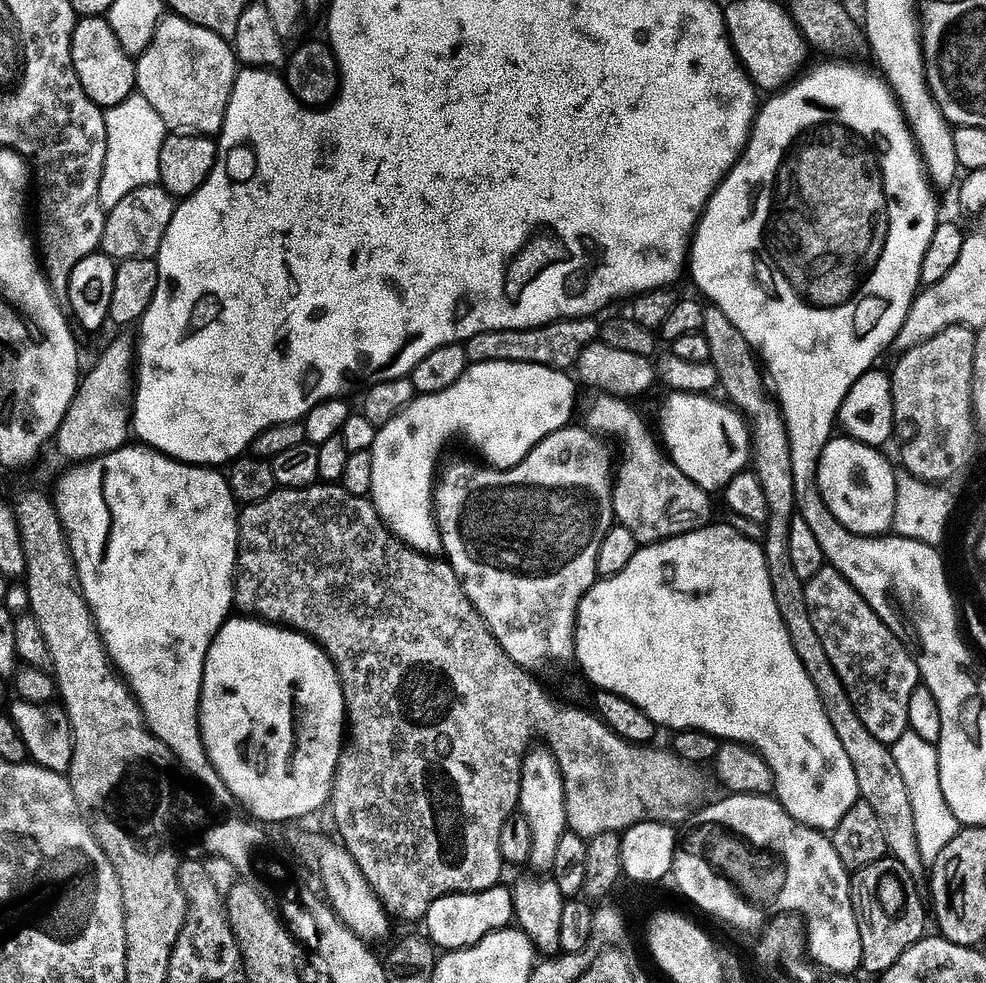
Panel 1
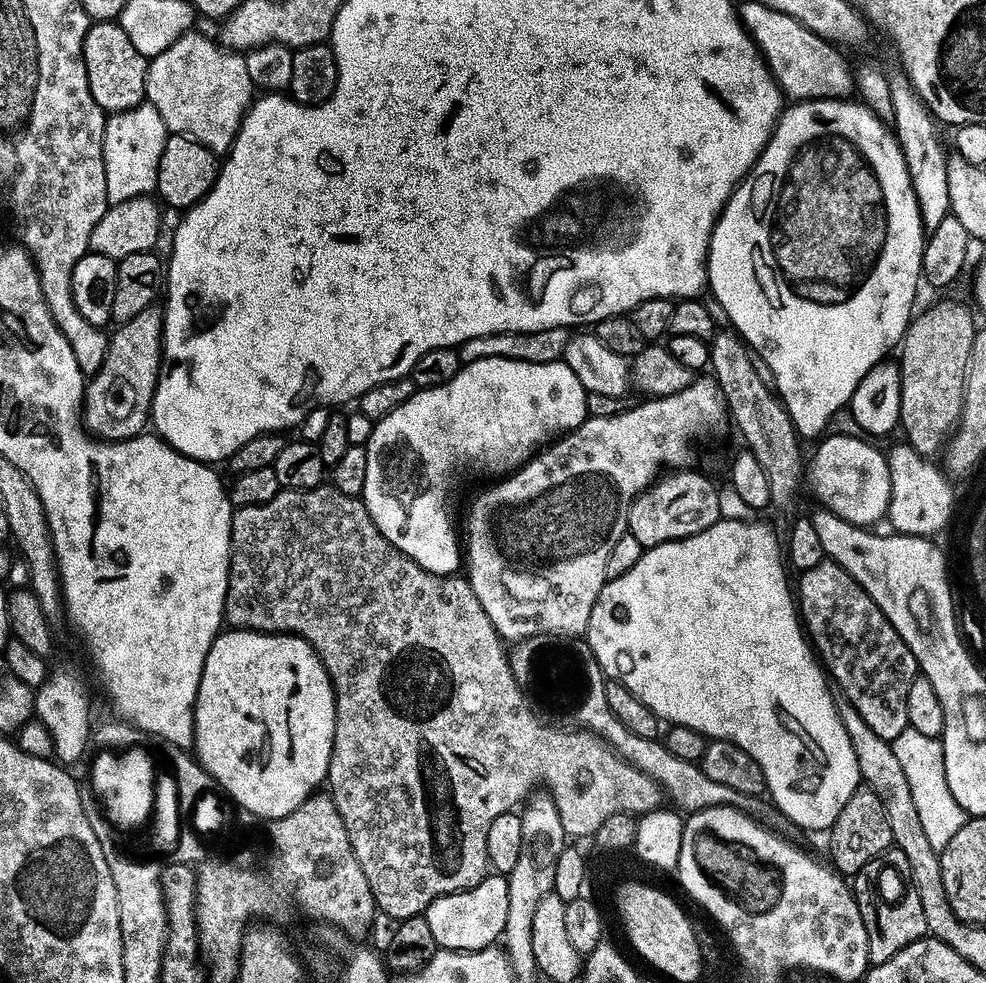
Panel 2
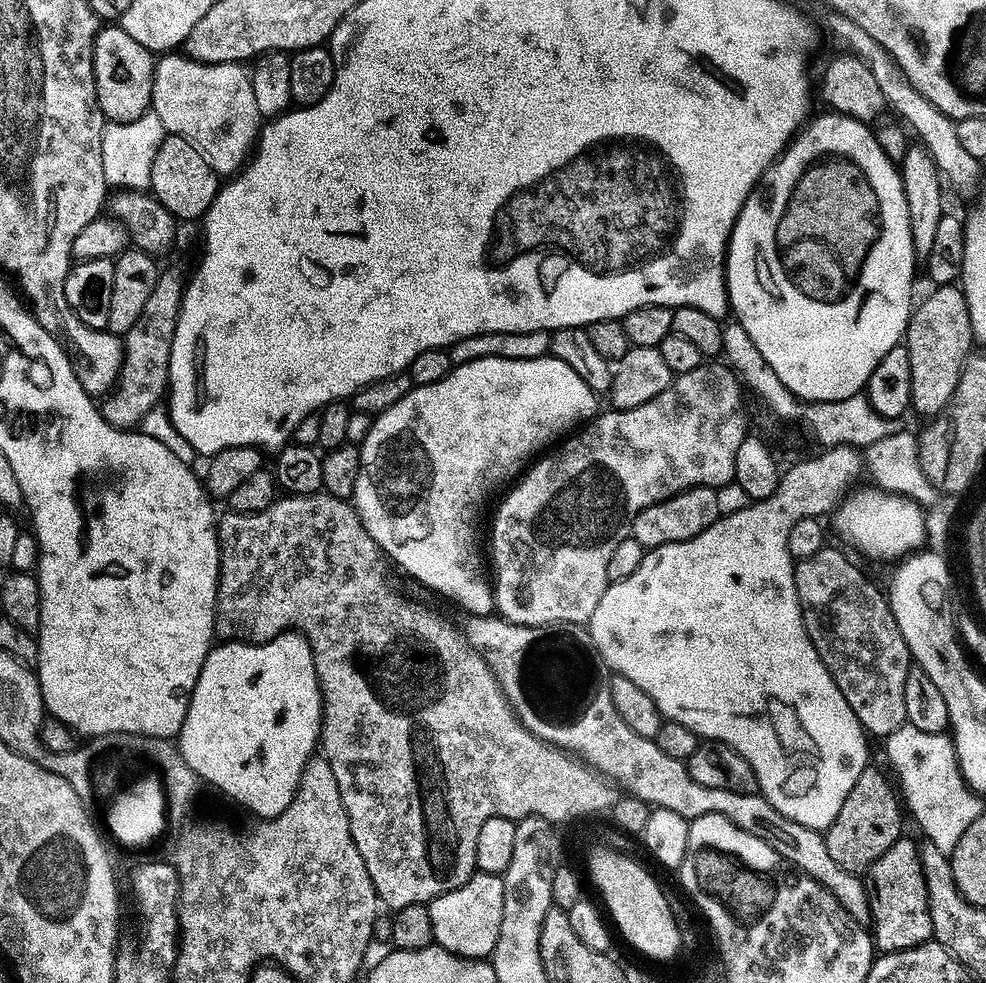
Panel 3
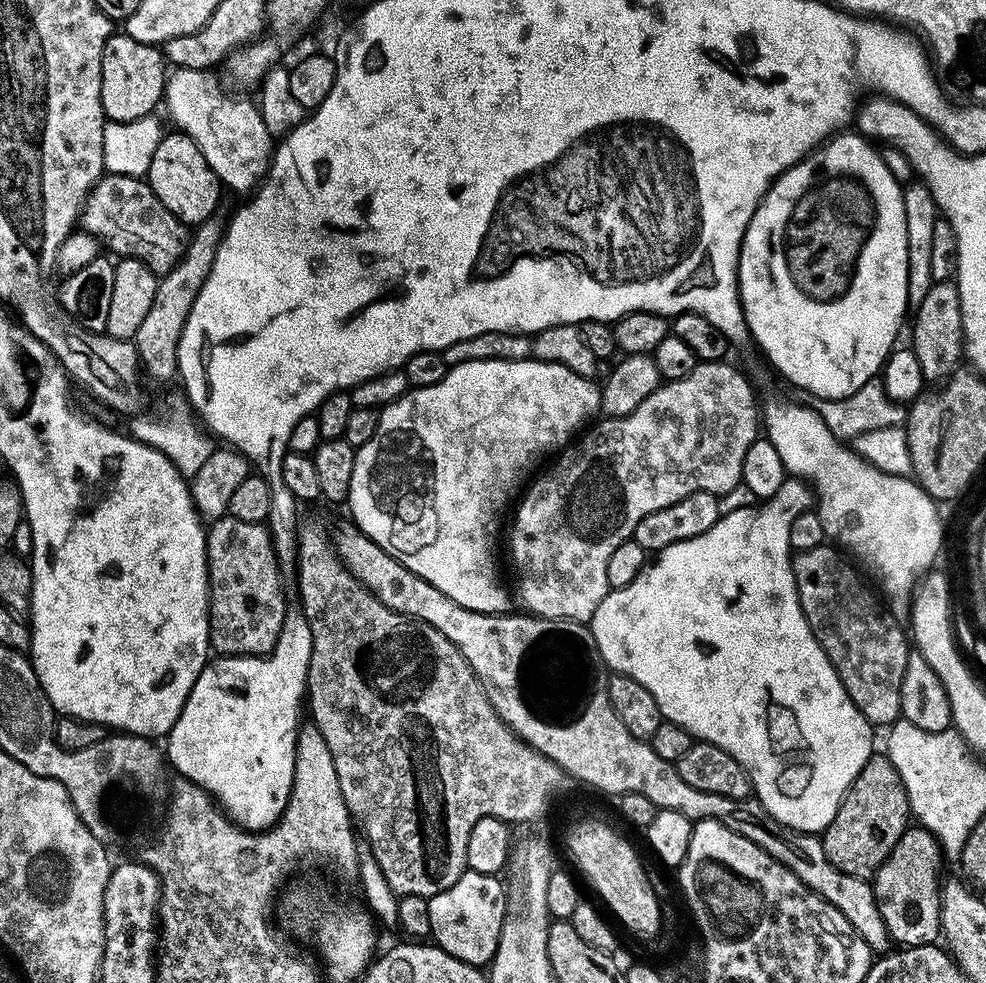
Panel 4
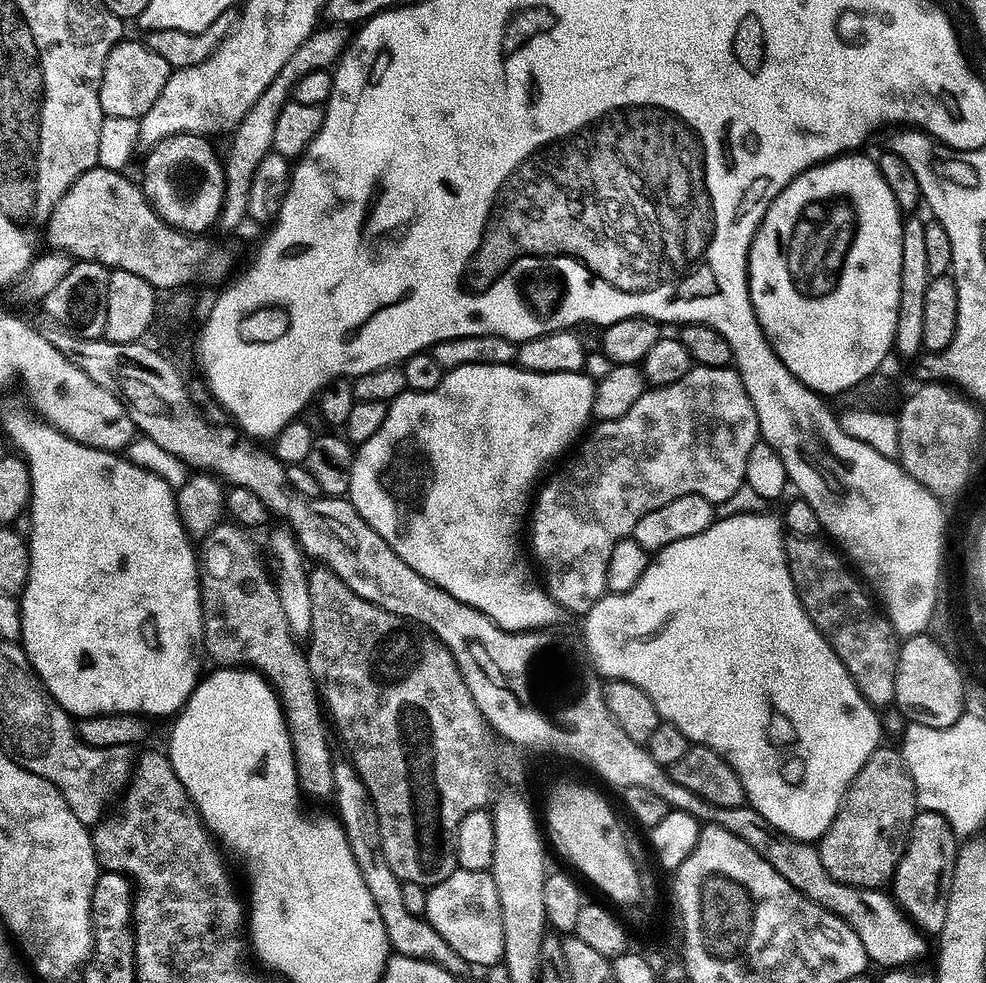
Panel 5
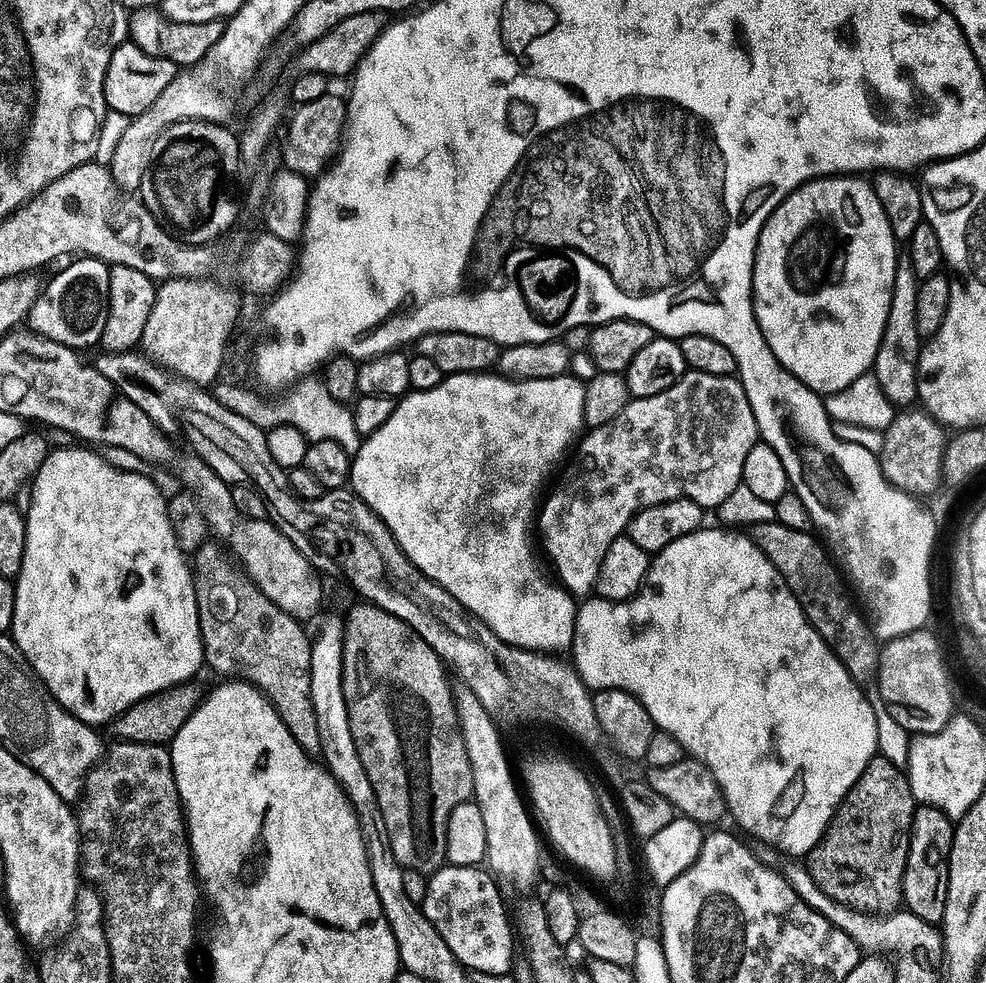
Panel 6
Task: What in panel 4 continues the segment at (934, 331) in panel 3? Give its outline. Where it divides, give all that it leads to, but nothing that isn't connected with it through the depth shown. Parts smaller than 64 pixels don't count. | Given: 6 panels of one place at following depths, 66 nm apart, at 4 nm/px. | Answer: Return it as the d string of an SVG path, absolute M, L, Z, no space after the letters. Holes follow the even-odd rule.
M952 282L936 283L930 294L926 294L926 302L922 302L922 306L915 309L914 320L915 316L916 325L912 328L910 348L916 352L918 361L921 362L922 374L925 375L927 383L936 386L955 376L965 359L964 315L959 287Z

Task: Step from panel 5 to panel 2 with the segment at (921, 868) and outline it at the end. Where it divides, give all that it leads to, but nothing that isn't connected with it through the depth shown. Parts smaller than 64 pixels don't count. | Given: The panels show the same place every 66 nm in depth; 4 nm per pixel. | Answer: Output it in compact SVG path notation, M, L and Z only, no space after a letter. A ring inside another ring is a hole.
M897 848L889 849L886 855L870 863L854 878L854 895L866 924L870 962L873 965L885 964L914 942L929 935L922 902L918 899L912 880L909 859Z

